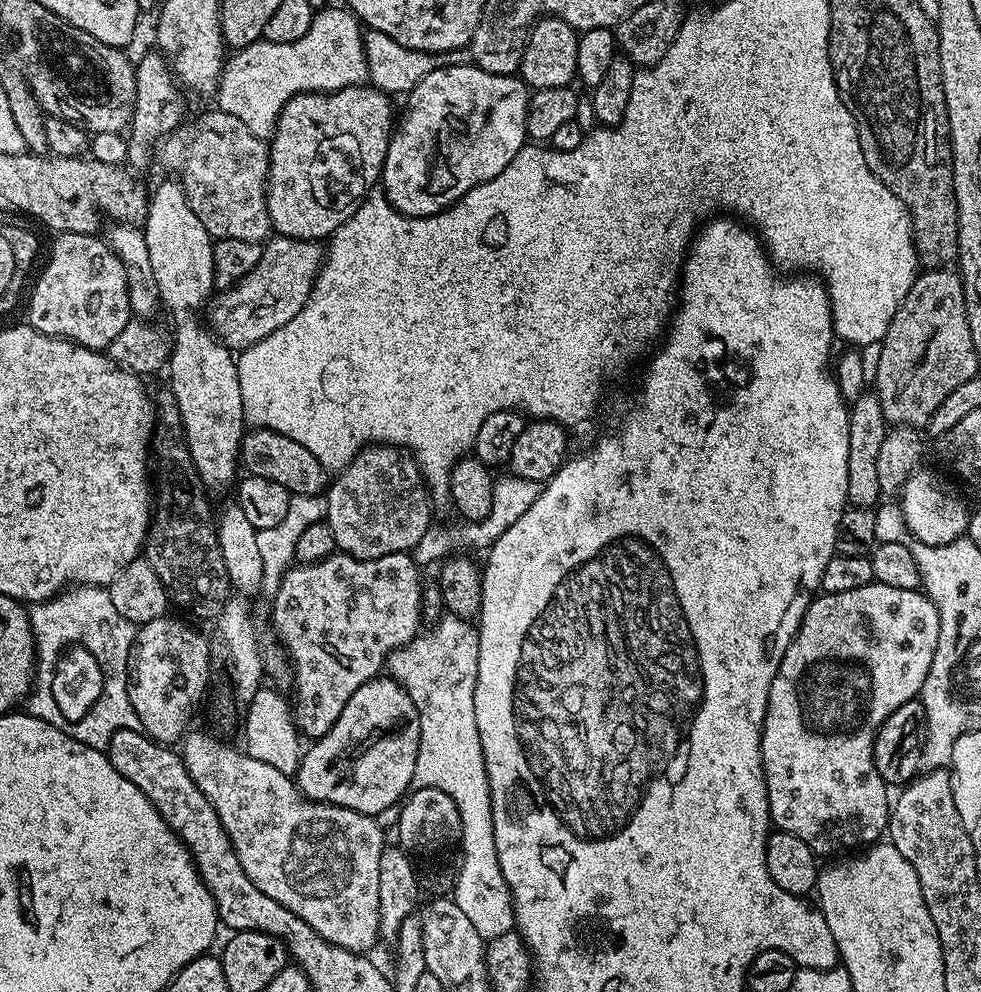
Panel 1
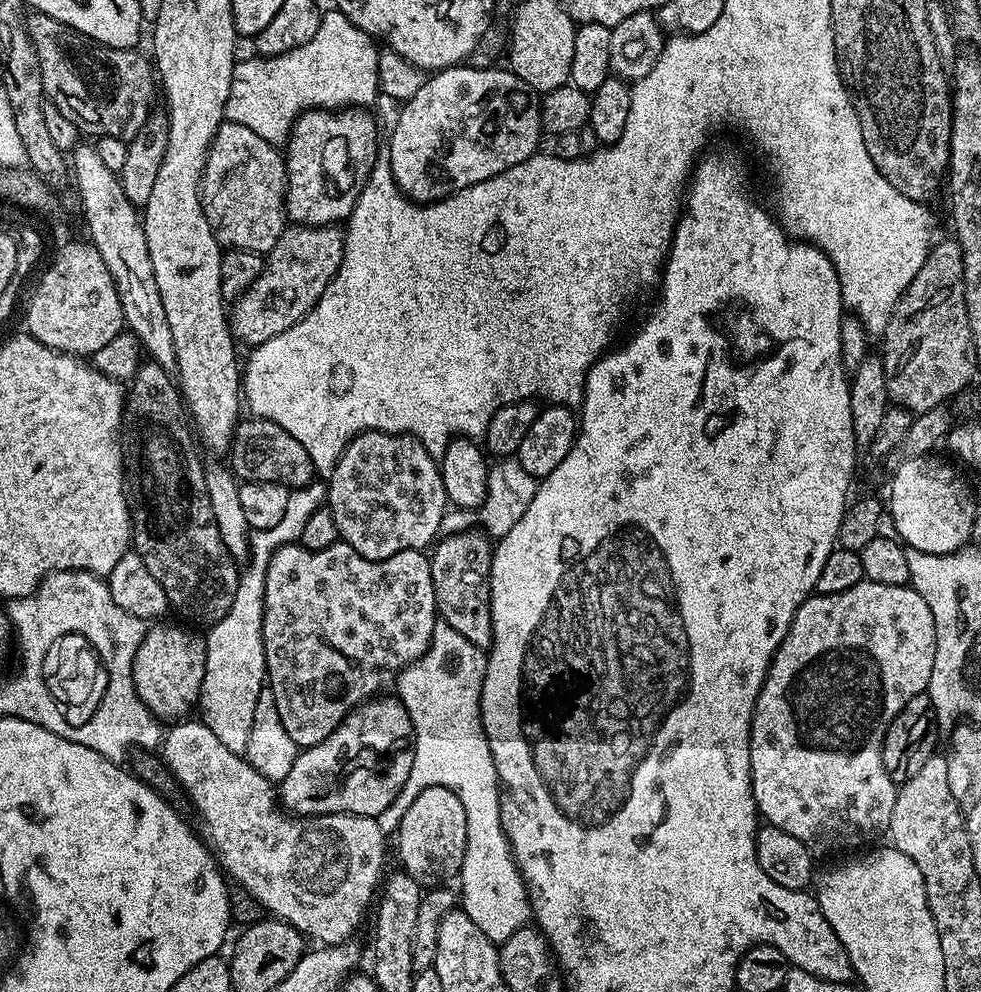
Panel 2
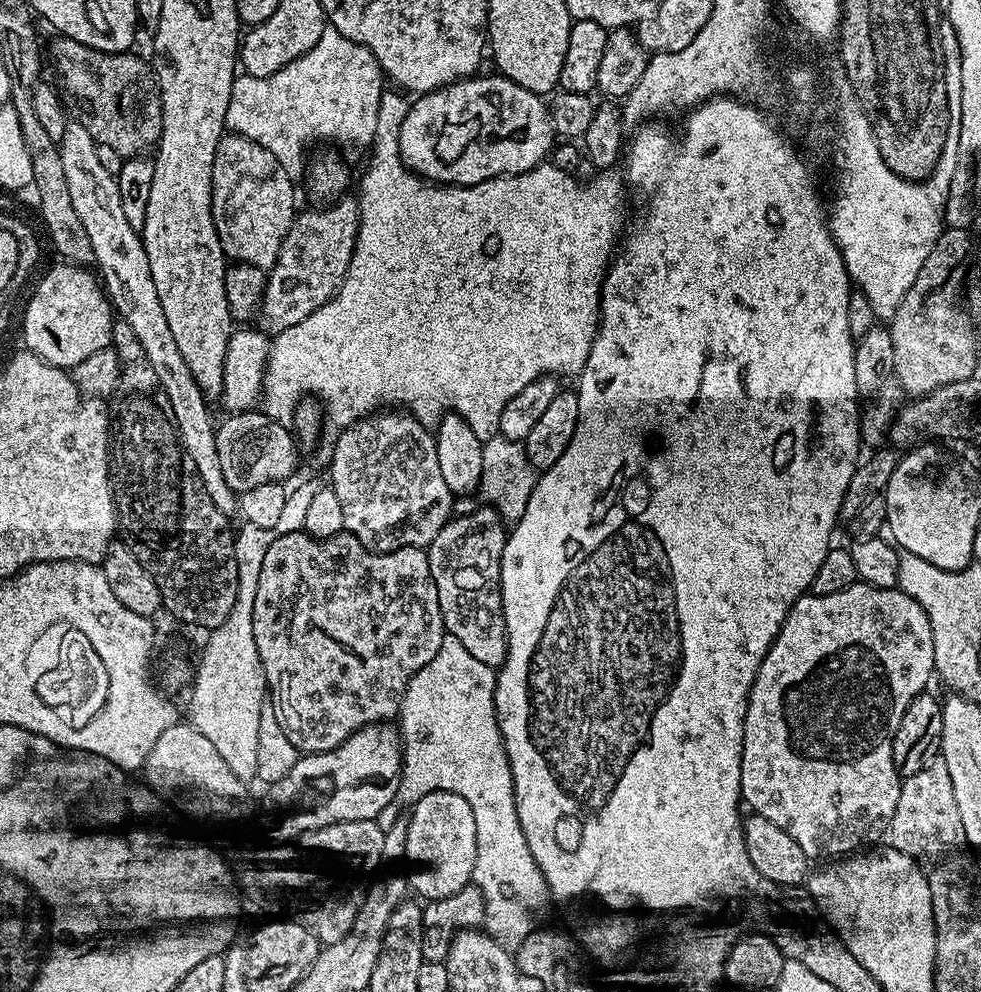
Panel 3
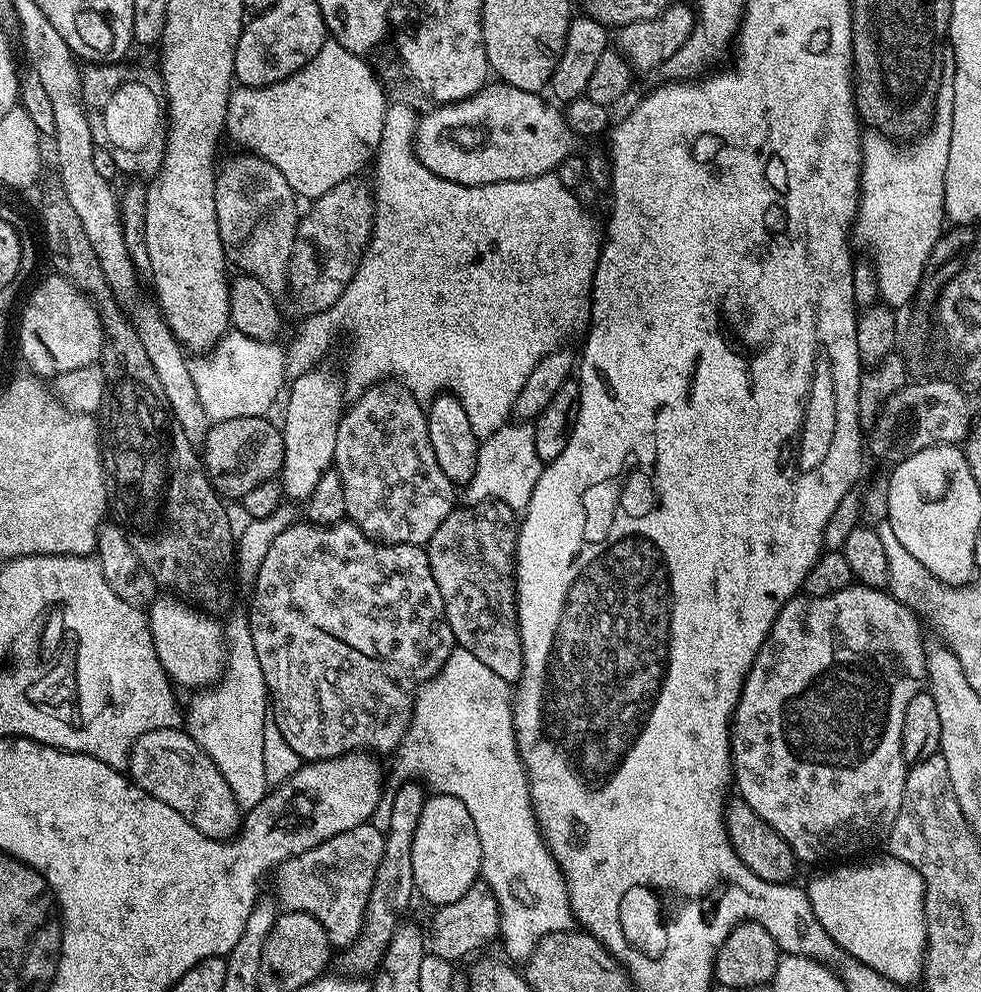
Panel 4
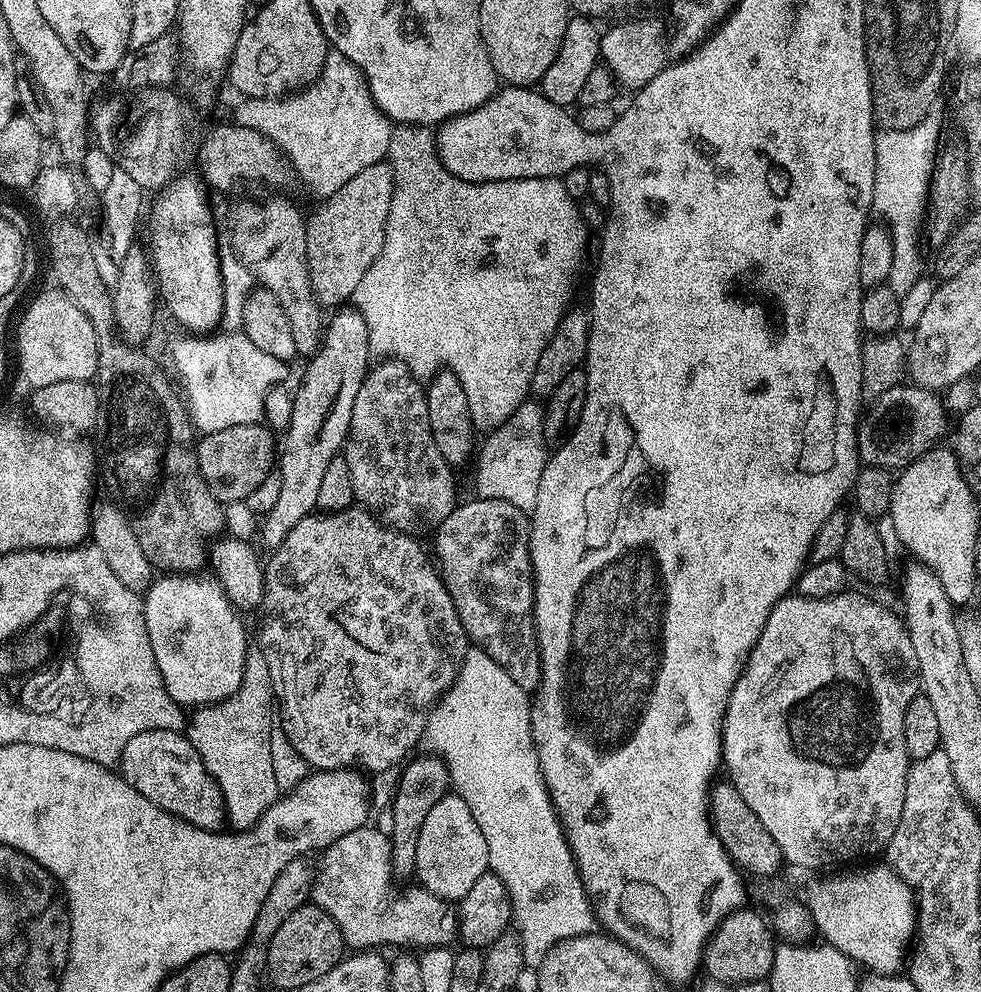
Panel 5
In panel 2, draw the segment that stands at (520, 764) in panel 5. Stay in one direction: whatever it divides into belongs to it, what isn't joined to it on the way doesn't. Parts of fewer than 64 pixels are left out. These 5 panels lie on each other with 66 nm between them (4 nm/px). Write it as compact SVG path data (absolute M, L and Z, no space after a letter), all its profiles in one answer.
M437 622L434 626L432 641L427 650L413 664L407 664L405 668L400 669L400 674L397 676L394 685L394 692L400 703L406 706L406 710L412 719L414 743L412 744L410 778L406 778L406 782L400 791L399 799L407 802L418 798L418 794L422 794L422 790L426 790L430 786L446 786L446 790L454 790L454 794L458 794L458 802L462 802L462 810L466 810L466 854L464 855L464 864L460 867L458 873L458 881L460 880L458 896L462 901L462 911L468 915L470 922L474 922L474 926L478 926L478 930L482 930L482 934L486 934L486 938L490 938L493 944L499 946L510 938L510 934L514 934L519 928L525 927L529 923L532 916L532 906L530 903L530 893L525 885L523 876L520 875L519 868L516 866L516 859L512 857L512 847L508 844L508 835L505 834L504 827L500 821L500 793L502 789L500 779L496 773L496 763L490 754L490 742L484 733L484 723L480 720L480 691L482 690L482 682L484 681L485 663L486 656L481 648L474 646L466 638L462 638L462 634L458 634L458 630L454 630L454 626Z

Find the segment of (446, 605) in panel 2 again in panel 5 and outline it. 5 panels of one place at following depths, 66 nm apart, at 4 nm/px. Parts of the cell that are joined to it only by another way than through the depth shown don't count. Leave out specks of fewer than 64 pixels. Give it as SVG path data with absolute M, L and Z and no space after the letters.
M498 498L471 499L465 504L464 501L457 503L456 509L447 518L441 524L435 525L434 560L444 585L452 596L452 605L456 608L456 618L460 622L463 635L468 635L475 647L485 652L511 676L519 677L520 667L528 660L528 644L530 648L530 628L526 623L530 600L525 593L525 597L520 593L520 571L526 568L530 520L524 510L510 502L500 501Z

